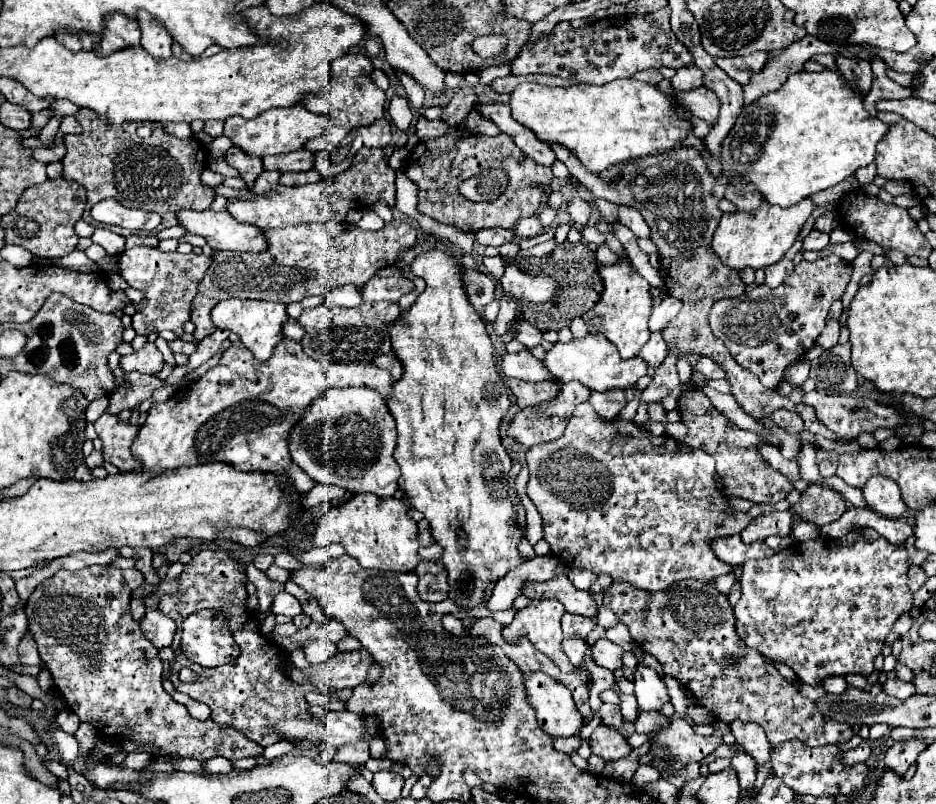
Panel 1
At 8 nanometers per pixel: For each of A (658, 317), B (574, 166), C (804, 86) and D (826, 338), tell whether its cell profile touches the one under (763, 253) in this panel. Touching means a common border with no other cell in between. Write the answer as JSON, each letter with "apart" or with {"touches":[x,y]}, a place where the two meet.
{"A":"apart","B":{"touches":[716,254]},"C":{"touches":[784,207]},"D":"apart"}

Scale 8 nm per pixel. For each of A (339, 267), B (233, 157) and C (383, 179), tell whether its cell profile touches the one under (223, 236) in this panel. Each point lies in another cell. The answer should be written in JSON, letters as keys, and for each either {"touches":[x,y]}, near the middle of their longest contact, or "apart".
{"A":{"touches":[247,251]},"B":"apart","C":{"touches":[243,222]}}

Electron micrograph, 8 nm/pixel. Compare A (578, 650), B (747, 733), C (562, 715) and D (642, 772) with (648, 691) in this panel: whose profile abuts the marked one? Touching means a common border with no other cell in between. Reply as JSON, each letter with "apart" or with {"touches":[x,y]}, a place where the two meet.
{"A":"apart","B":"apart","C":"apart","D":"apart"}

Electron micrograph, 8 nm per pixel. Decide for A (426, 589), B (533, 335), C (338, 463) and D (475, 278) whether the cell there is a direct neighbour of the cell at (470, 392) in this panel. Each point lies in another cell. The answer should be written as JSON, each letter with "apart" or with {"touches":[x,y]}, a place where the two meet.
{"A":{"touches":[447,577]},"B":"apart","C":{"touches":[396,442]},"D":{"touches":[467,295]}}

